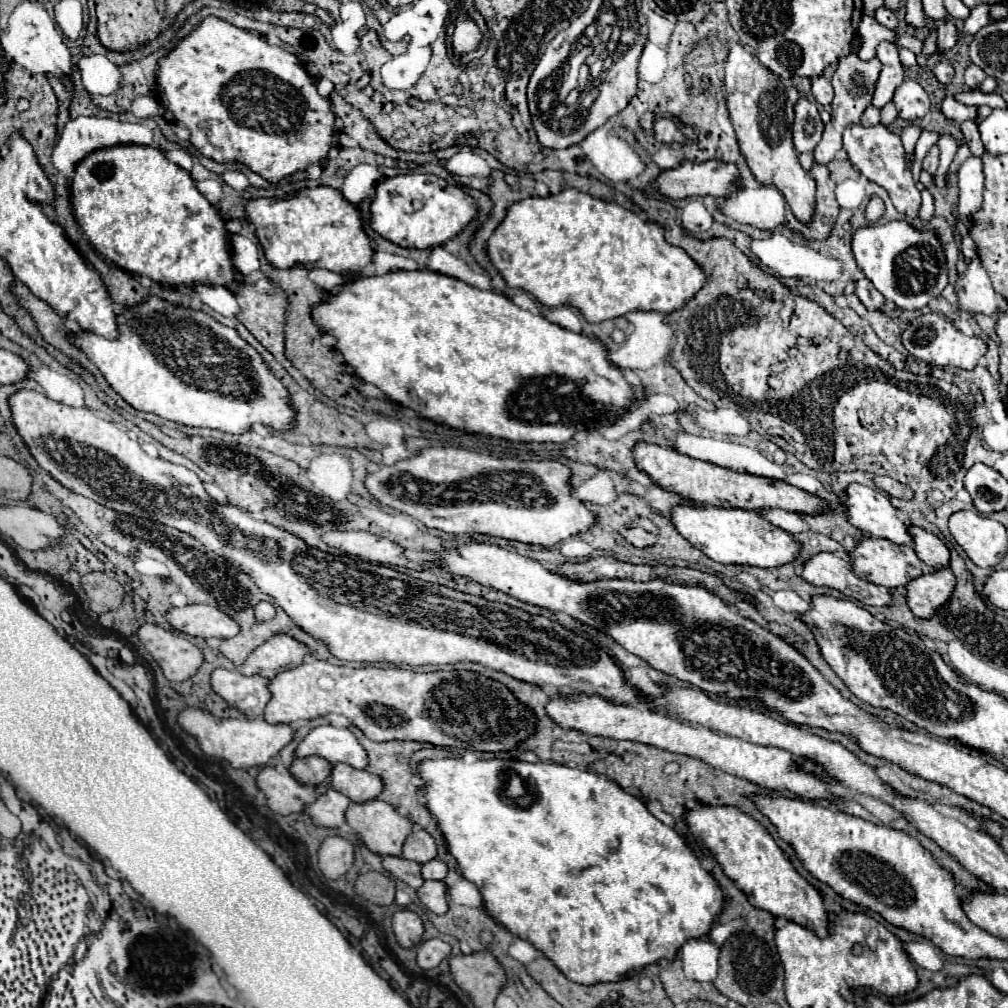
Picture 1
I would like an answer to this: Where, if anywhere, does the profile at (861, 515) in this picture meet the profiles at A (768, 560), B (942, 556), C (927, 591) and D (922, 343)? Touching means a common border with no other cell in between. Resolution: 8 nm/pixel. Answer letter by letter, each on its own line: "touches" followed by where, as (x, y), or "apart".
A: apart
B: touches (911, 536)
C: apart
D: apart

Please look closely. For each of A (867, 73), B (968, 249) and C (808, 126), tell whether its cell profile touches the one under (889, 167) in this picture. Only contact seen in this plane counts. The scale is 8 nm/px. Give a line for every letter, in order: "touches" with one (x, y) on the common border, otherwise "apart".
A: touches (843, 133)
B: apart
C: apart

